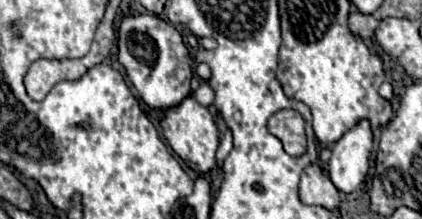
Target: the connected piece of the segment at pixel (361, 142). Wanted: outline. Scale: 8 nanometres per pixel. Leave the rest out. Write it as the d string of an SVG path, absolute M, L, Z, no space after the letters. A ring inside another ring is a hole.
M362 118L360 122L356 122L354 128L346 130L344 136L334 144L328 170L332 184L340 192L348 194L364 182L370 164L372 140L372 126L366 118Z

